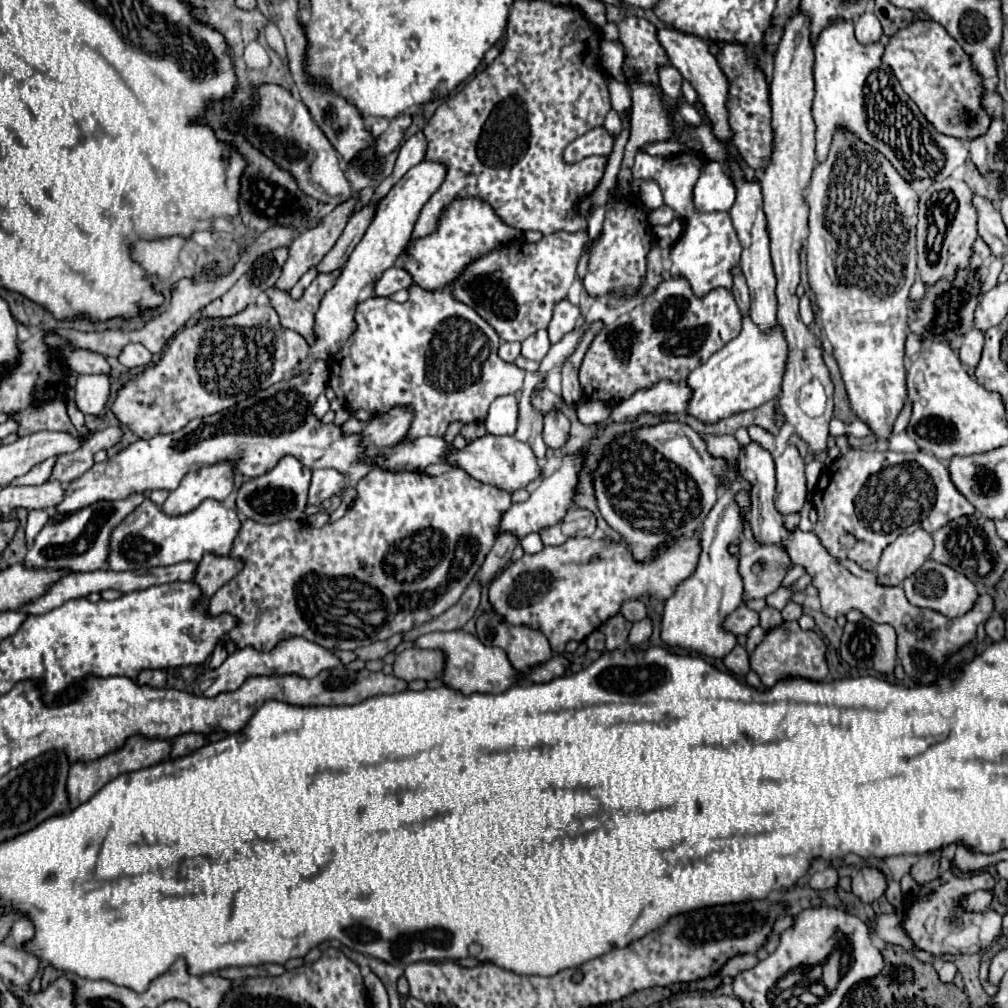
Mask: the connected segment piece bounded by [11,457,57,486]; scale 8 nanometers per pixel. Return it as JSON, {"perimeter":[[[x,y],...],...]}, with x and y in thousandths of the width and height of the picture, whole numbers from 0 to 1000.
{"perimeter":[[[57,453],[48,454],[43,458],[34,462],[26,471],[15,474],[12,482],[27,482],[27,481],[41,481],[51,471],[52,464],[56,458]]]}

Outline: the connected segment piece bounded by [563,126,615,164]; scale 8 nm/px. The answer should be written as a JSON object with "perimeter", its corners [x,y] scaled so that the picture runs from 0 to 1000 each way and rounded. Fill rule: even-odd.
{"perimeter":[[[594,125],[592,129],[584,129],[582,133],[574,135],[561,147],[561,161],[570,163],[576,161],[582,155],[604,155],[608,151],[610,137],[602,131],[600,125]]]}

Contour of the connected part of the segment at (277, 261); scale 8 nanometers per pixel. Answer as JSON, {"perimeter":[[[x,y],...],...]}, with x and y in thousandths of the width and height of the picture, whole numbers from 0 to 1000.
{"perimeter":[[[277,246],[267,252],[261,252],[253,258],[247,270],[243,270],[233,284],[215,296],[211,302],[203,304],[199,310],[199,317],[205,315],[227,315],[241,310],[245,304],[255,300],[255,294],[273,282],[279,272],[279,262],[283,260],[285,248]]]}

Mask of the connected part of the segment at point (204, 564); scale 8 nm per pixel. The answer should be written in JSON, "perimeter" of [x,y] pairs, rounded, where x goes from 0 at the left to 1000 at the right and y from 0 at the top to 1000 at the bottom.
{"perimeter":[[[203,550],[195,560],[191,577],[199,583],[201,595],[207,595],[221,579],[225,579],[239,565],[239,558],[227,552]]]}

